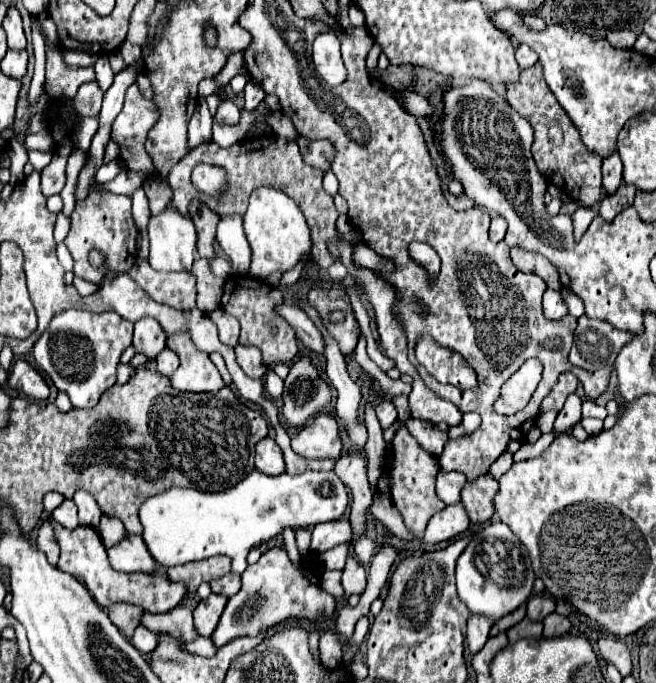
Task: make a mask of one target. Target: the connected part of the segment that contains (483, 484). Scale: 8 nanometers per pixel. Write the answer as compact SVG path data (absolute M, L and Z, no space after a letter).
M489 474L475 478L473 482L467 482L463 492L461 492L461 504L465 506L469 520L473 524L483 524L489 522L495 508L493 508L493 498L499 492L499 484L495 478Z

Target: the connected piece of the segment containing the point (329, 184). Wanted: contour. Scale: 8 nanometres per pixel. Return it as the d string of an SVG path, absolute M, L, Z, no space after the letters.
M331 170L327 171L326 174L324 174L322 184L324 190L327 190L327 194L331 194L331 196L335 196L335 194L338 193L339 190L338 179Z

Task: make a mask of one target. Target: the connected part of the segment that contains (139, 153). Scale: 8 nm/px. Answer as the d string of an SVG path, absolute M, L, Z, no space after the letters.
M133 84L127 90L125 106L115 118L113 130L111 130L111 138L121 144L121 152L123 152L121 158L127 160L129 170L151 172L153 164L151 164L149 154L143 152L143 144L157 116L159 116L157 106L151 100L145 100L137 84Z

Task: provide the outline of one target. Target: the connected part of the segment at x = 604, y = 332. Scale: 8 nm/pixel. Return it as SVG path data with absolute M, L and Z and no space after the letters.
M583 314L575 330L569 360L579 368L595 372L605 364L613 364L621 346L625 346L631 336L631 332L615 330L615 326L611 326L609 322L585 318Z

